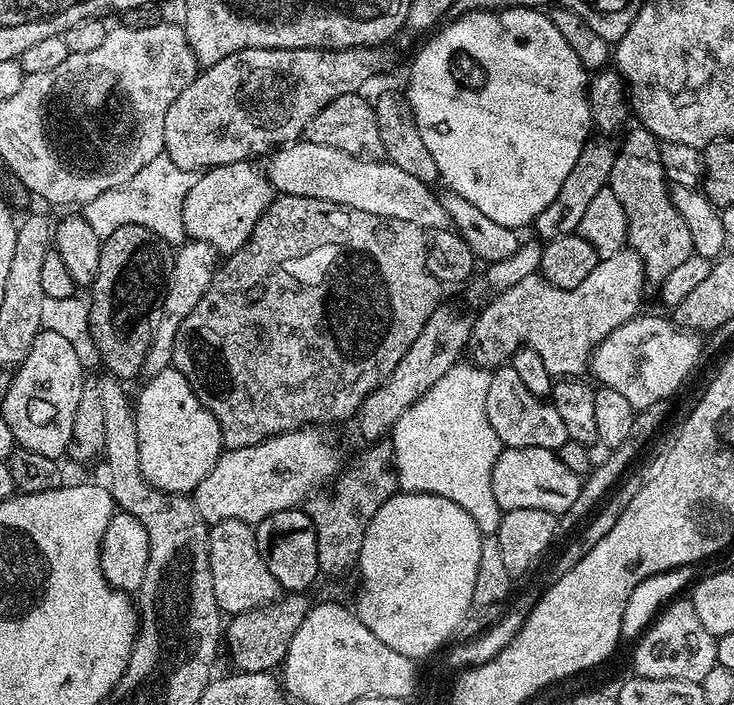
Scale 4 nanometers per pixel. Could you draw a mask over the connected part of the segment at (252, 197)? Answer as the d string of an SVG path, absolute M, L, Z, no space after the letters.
M241 162L238 164L223 164L217 168L207 169L203 174L197 175L190 194L186 194L182 208L185 233L193 240L206 242L217 253L231 254L236 252L250 238L258 218L272 204L274 189L267 175L256 168L251 168L251 163Z

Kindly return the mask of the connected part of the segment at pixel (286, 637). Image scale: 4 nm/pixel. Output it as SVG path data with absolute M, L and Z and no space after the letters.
M284 594L264 605L249 612L238 612L226 624L226 648L232 651L232 660L242 672L272 672L279 669L288 656L288 647L298 634L306 618L310 601L304 594Z

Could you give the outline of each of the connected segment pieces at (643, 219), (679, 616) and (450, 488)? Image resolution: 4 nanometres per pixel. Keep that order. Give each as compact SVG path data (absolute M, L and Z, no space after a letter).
M643 126L636 129L619 145L610 187L622 202L622 210L626 210L628 219L627 247L640 255L644 264L644 279L649 285L659 286L674 270L674 266L686 262L694 253L690 226L686 226L686 218L674 206L669 181L664 174L660 157L661 141L653 132Z
M682 599L669 603L635 641L636 653L632 656L635 675L646 678L686 678L686 682L700 682L717 664L716 640L706 626L702 626L698 614L694 614L692 603Z
M457 362L430 390L420 395L416 403L408 407L400 417L394 443L394 467L398 484L405 492L429 492L452 502L458 502L476 520L481 533L495 534L500 529L500 508L492 489L492 471L499 458L502 445L490 419L490 386L492 372L475 363Z

